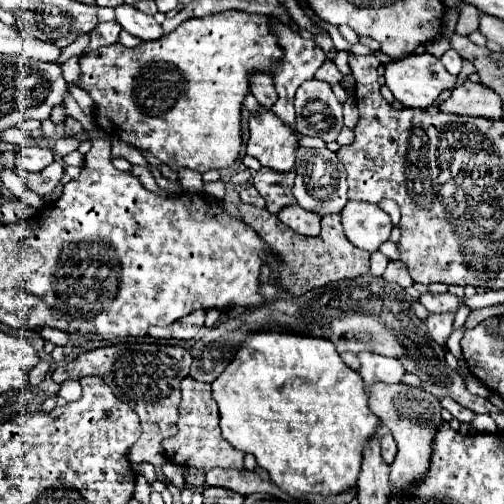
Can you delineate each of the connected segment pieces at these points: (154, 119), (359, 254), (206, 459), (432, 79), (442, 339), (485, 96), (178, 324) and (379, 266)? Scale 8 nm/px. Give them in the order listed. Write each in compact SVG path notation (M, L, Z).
M223 11L217 15L187 19L173 33L141 43L133 49L117 41L95 53L81 55L79 87L91 93L97 105L95 121L109 137L121 137L137 149L155 155L173 171L189 167L205 173L207 169L231 167L237 161L243 143L241 107L249 93L249 79L255 71L267 75L275 73L275 65L279 65L283 57L283 49L279 49L279 41L275 41L269 27L269 15Z
M241 203L239 211L243 221L251 225L275 253L281 255L283 271L279 271L279 283L285 289L291 289L293 295L303 295L315 287L323 287L341 279L355 279L369 273L369 253L357 249L345 237L341 227L341 213L323 217L319 237L299 237L299 233L295 233L293 229L287 229L287 225L283 225L267 209Z
M185 377L181 381L181 405L179 405L179 421L177 421L177 435L163 441L163 449L169 457L169 461L183 465L183 467L195 467L201 471L207 471L211 467L223 467L223 469L243 469L243 453L231 447L219 431L219 411L211 397L211 385L199 383L193 377Z
M413 53L401 61L385 63L385 85L391 89L395 99L401 101L405 107L425 109L435 103L435 99L443 89L453 89L457 85L457 77L447 73L447 69L443 69L443 63L437 57L429 53L421 53L421 55Z
M439 313L439 315L429 315L427 317L427 329L429 329L429 337L443 345L447 343L449 335L453 333L453 313Z
M471 81L459 83L451 91L451 97L439 103L439 111L457 113L457 115L477 115L489 119L503 117L501 101L493 93L493 89L487 89L487 85L483 83L471 83Z
M199 309L199 311L195 311L195 313L187 315L187 317L183 317L183 319L175 321L175 323L171 323L169 327L163 327L163 329L153 327L149 333L151 333L153 337L161 337L161 339L173 337L173 339L179 339L179 341L187 341L187 339L193 339L193 337L195 337L197 327L201 327L199 321L203 323L205 315L207 315L207 309Z
M379 251L373 253L371 255L371 275L381 277L383 271L385 271L385 267L387 267L387 263L389 263L389 259L383 253L379 253Z

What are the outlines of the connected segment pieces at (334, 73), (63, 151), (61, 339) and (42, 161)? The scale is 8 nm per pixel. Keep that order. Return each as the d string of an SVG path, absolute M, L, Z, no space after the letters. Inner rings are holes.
M327 59L327 61L325 61L325 65L323 65L323 67L319 67L319 71L315 73L315 79L327 81L329 85L339 83L339 69L337 69L337 65L335 65L331 59Z
M61 137L61 139L57 139L55 141L55 153L63 159L65 155L69 155L71 151L75 151L79 145L77 145L77 141L73 141L73 137Z
M43 327L39 335L41 335L45 341L51 341L51 343L55 343L55 345L65 345L65 343L69 341L67 333L63 333L63 331L59 331L59 329L53 329L53 327Z
M31 145L19 151L17 155L17 169L19 171L31 171L31 173L39 173L43 171L49 163L53 163L53 151L47 147L39 147L39 145Z

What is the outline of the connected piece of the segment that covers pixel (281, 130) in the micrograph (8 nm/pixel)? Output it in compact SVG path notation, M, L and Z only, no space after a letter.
M261 109L249 119L249 133L247 155L275 171L293 169L297 137L269 109Z

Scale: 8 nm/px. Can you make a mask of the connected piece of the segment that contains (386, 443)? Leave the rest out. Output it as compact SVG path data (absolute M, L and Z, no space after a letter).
M385 433L385 435L381 437L381 455L383 455L383 461L391 465L393 459L395 459L395 453L397 453L397 443L395 443L395 439L393 439L391 433Z

